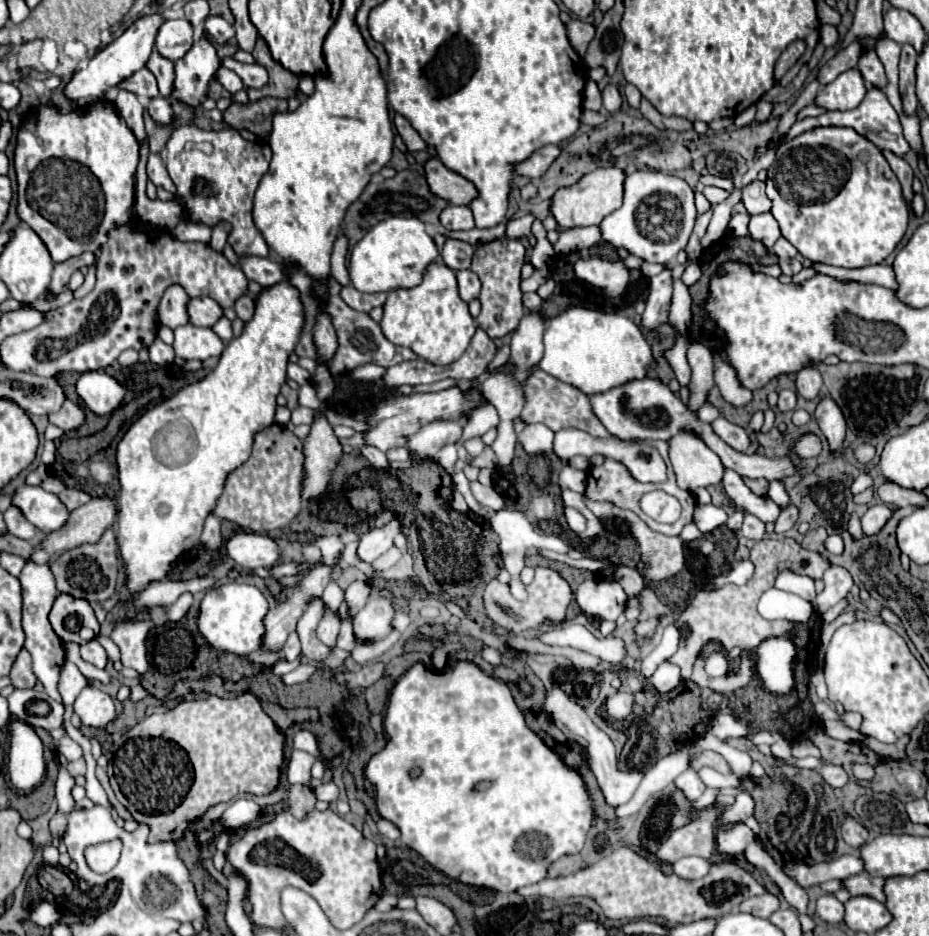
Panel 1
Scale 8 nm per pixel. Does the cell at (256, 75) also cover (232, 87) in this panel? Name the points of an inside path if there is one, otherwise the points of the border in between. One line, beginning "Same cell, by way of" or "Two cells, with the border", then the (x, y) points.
Two cells, with the border (222, 66), (238, 74), (245, 87)

